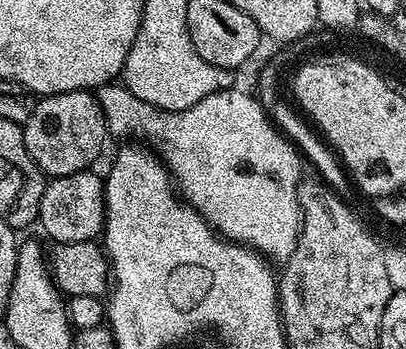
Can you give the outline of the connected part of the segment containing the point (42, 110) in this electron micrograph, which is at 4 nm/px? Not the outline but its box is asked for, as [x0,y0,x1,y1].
[22,90,109,178]

